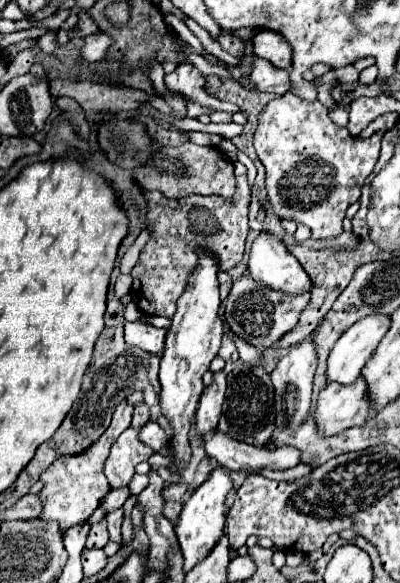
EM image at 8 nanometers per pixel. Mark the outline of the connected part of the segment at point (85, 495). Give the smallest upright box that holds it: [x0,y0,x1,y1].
[40,401,132,531]

